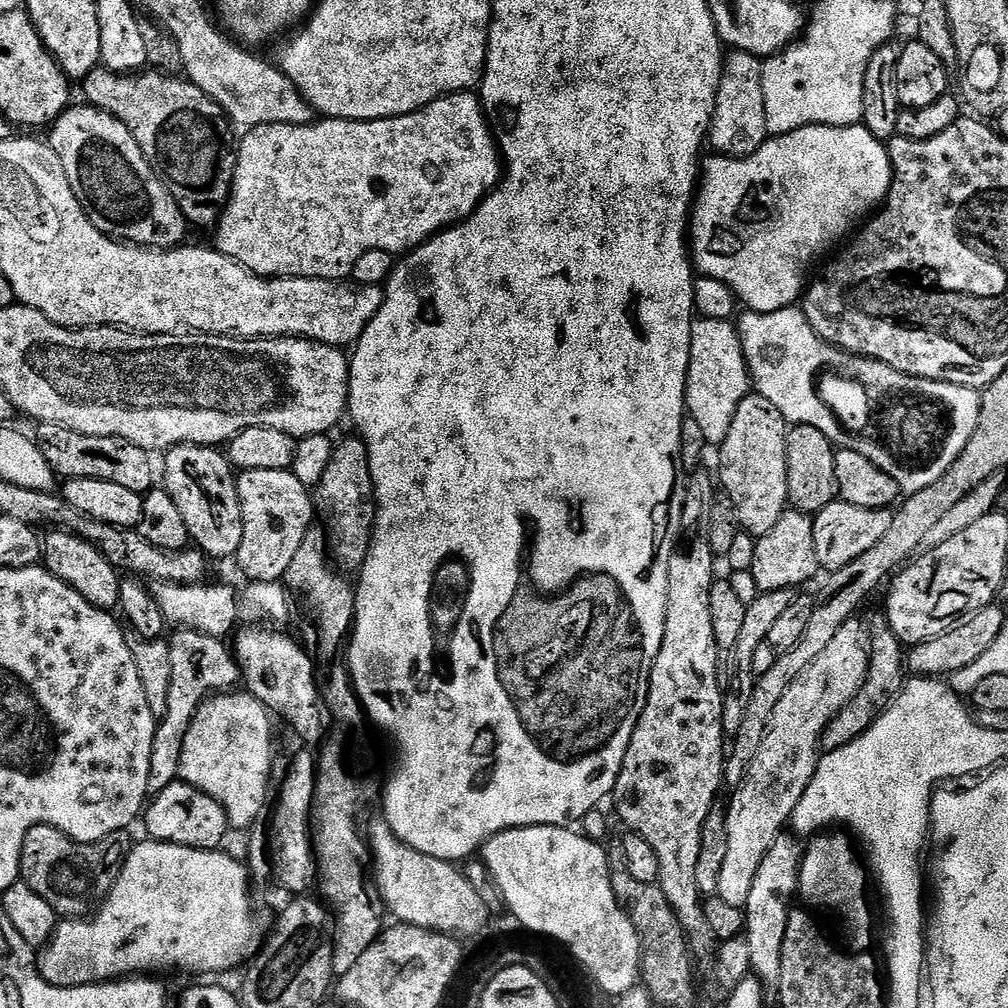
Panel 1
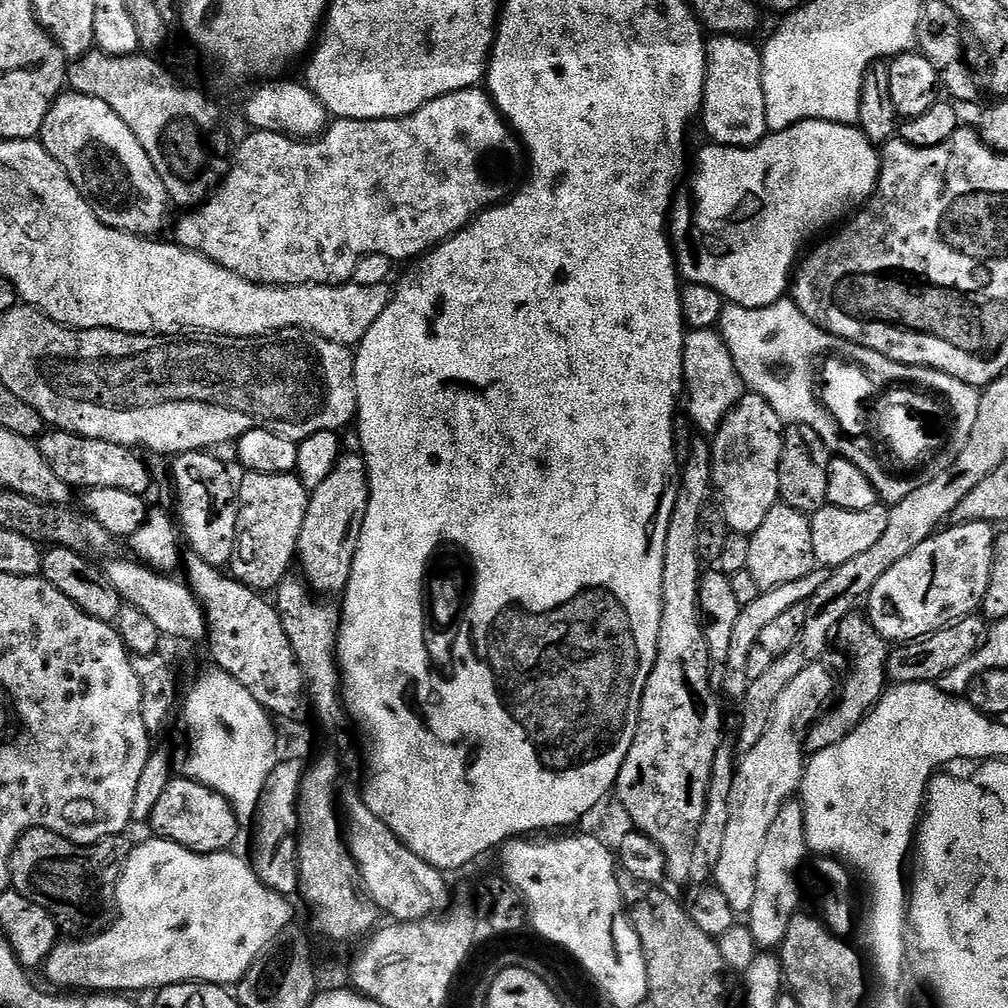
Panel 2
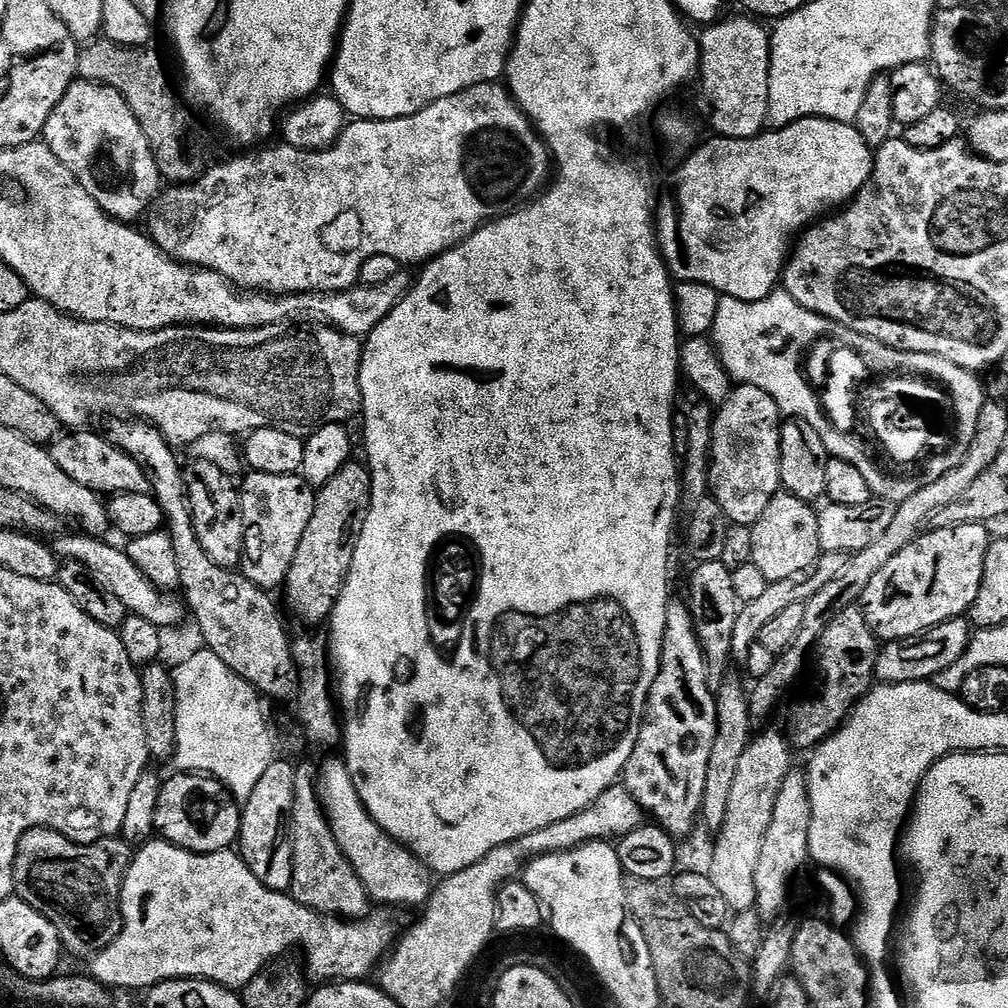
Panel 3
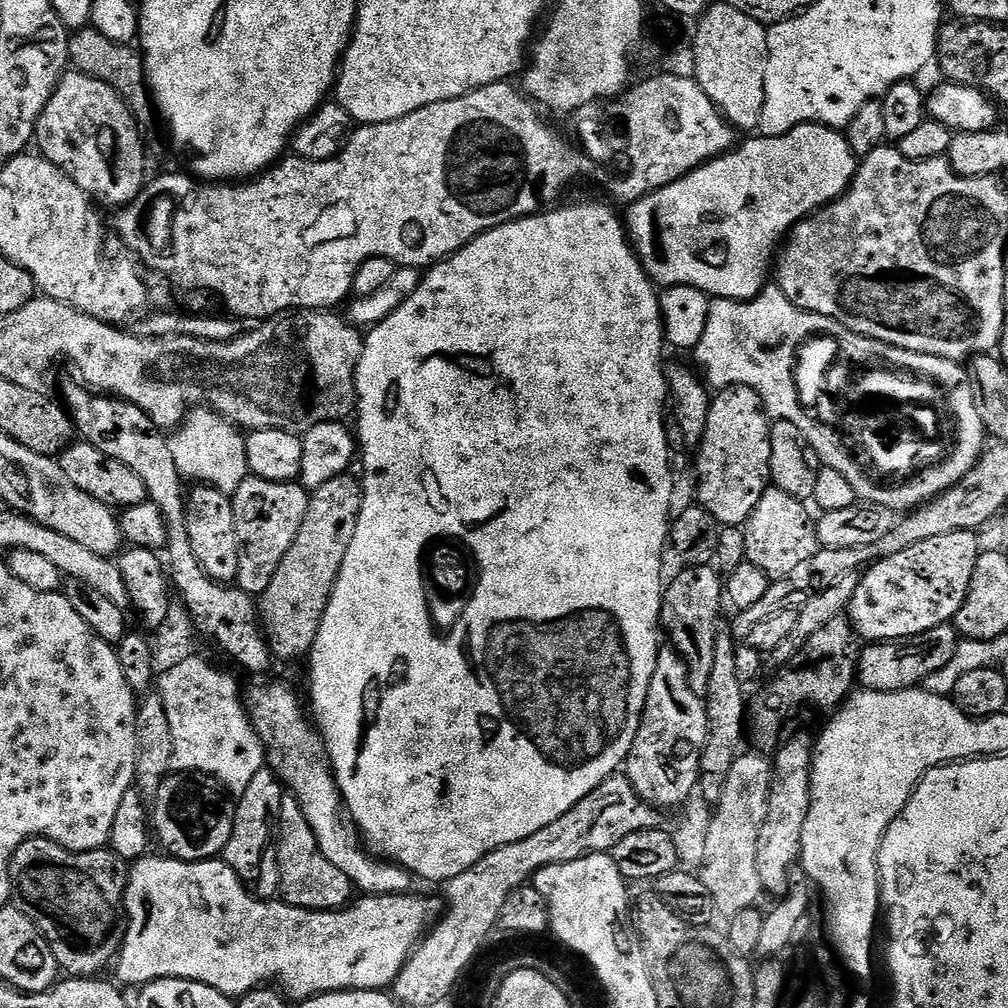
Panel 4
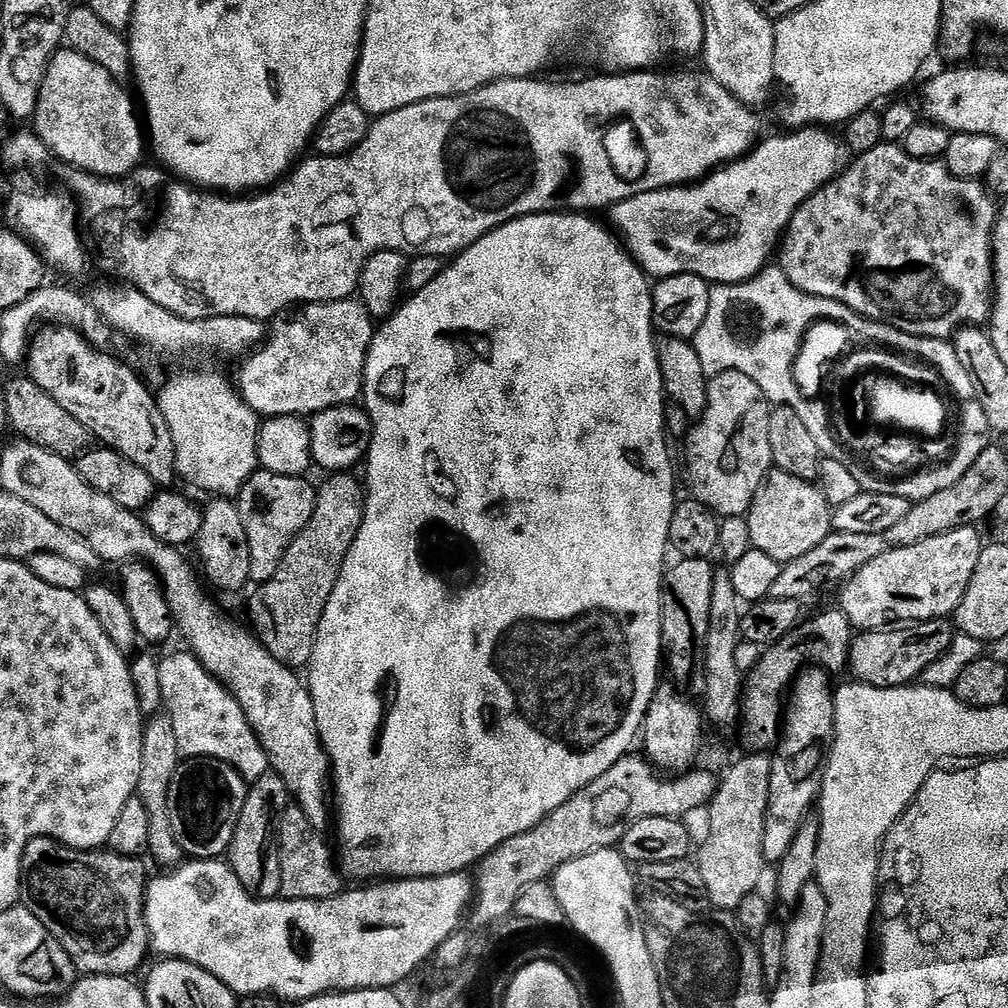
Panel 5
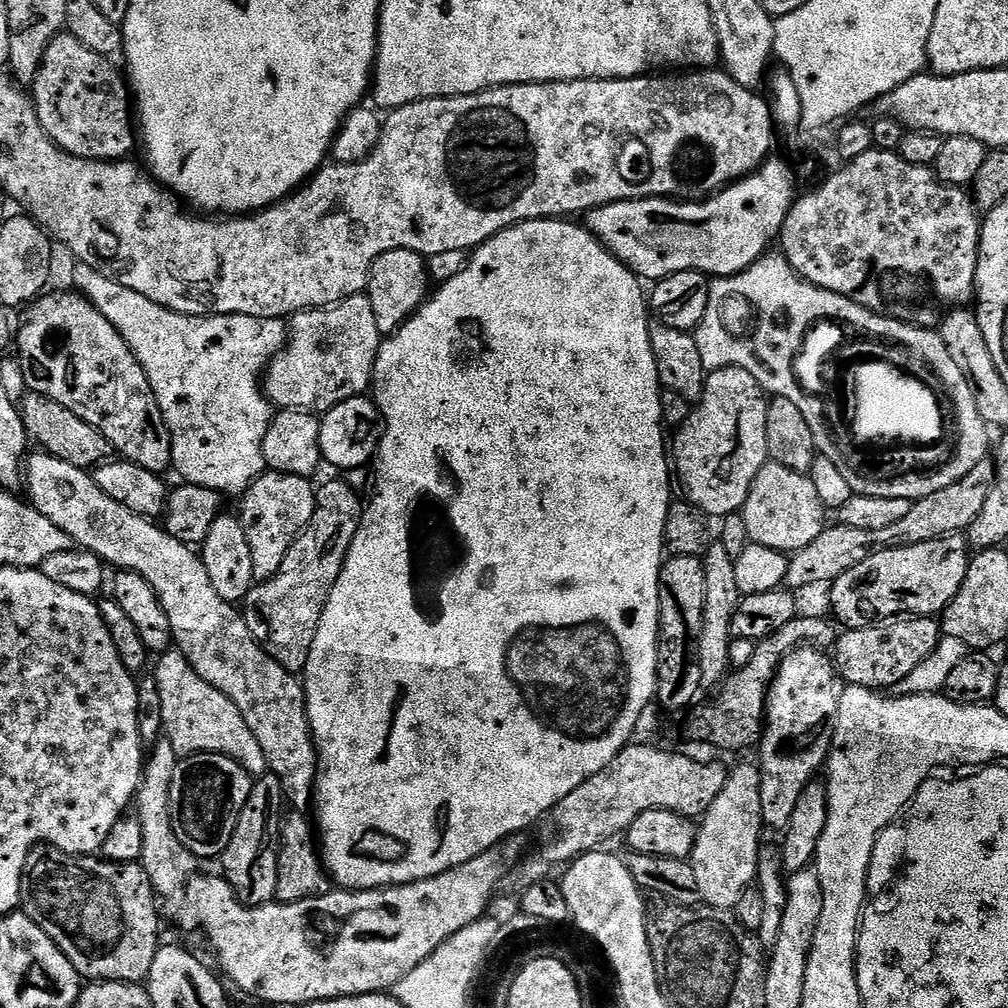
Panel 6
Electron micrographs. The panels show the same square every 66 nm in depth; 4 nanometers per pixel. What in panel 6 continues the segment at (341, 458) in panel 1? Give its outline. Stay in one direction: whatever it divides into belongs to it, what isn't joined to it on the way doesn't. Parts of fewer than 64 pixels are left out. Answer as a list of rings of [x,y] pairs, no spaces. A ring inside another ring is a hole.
[[[328,480],[319,485],[314,514],[290,546],[280,573],[269,580],[253,583],[246,594],[242,602],[246,626],[260,647],[281,664],[288,666],[291,660],[303,662],[310,658],[310,646],[314,646],[322,610],[334,582],[338,582],[338,574],[342,574],[346,554],[360,528],[364,510],[359,494],[346,481]]]

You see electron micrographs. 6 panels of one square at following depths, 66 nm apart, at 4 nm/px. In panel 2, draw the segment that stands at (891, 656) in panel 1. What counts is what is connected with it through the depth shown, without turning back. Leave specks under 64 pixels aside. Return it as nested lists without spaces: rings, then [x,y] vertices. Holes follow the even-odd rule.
[[[854,611],[846,618],[842,618],[838,629],[838,644],[839,640],[852,659],[852,673],[849,674],[845,684],[843,681],[831,707],[808,729],[808,737],[804,740],[804,751],[808,754],[826,750],[826,746],[838,746],[838,742],[842,742],[846,734],[854,731],[871,714],[890,684],[888,678],[890,644],[882,638],[882,634],[878,634],[878,630],[874,630],[867,615]]]

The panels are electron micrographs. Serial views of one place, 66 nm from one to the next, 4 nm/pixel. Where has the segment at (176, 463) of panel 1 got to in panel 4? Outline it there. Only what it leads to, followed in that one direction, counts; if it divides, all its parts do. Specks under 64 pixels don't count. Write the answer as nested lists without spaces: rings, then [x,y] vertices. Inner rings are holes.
[[[200,486],[188,504],[188,529],[192,549],[215,580],[232,582],[242,568],[242,529],[233,497],[221,488]]]

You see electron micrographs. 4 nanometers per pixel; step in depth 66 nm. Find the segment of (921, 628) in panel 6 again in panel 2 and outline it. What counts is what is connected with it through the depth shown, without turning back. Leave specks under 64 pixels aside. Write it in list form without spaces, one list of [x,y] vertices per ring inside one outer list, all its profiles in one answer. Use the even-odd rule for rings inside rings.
[[[973,614],[962,620],[940,628],[929,636],[917,640],[900,642],[888,654],[888,678],[896,684],[923,684],[934,682],[946,674],[946,670],[954,670],[961,662],[966,662],[970,654],[980,649],[986,635],[986,621],[983,615]]]

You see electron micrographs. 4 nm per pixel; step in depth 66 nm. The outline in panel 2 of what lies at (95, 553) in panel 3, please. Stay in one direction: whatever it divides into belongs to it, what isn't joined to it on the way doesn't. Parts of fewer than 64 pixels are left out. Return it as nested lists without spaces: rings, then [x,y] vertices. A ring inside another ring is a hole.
[[[111,559],[104,568],[104,573],[116,593],[121,599],[142,610],[153,619],[161,635],[180,637],[187,642],[203,641],[207,637],[207,616],[200,601],[193,594],[191,588],[183,581],[176,581],[175,577],[153,571],[148,565],[136,560]]]

